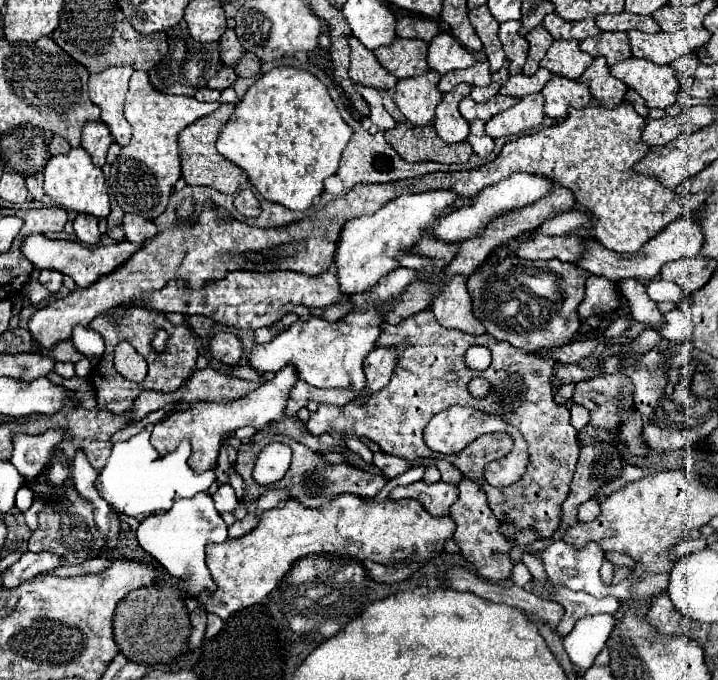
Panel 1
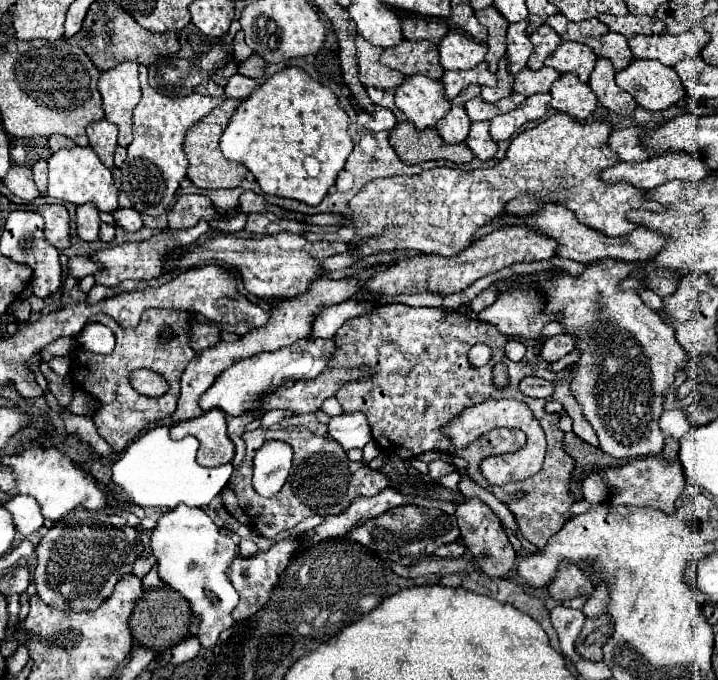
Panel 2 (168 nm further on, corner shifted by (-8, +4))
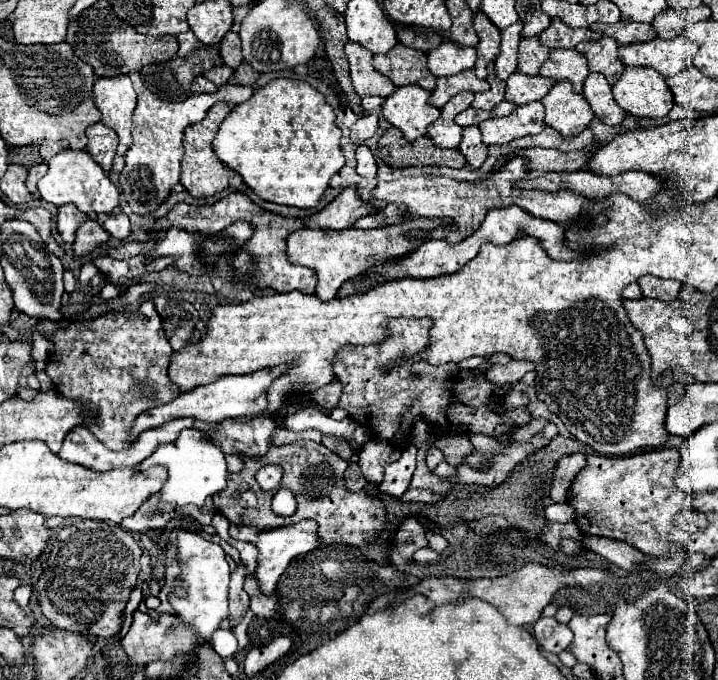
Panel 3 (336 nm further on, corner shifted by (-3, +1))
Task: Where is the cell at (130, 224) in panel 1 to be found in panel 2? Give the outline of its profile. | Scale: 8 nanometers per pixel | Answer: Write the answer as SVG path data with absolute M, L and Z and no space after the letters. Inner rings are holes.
M120 208L116 212L112 212L112 216L116 218L116 222L126 230L126 232L138 232L144 222L142 222L142 216L134 210L134 208Z

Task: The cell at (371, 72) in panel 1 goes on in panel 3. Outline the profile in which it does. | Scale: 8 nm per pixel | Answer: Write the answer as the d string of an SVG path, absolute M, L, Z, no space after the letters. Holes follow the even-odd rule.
M349 41L345 45L345 55L351 69L353 89L359 97L377 95L377 97L389 97L391 91L395 91L395 85L373 69L373 53L363 49L359 43Z

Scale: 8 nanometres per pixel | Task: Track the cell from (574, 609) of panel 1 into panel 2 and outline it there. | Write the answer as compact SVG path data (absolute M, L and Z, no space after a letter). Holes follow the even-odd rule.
M556 606L552 612L550 612L550 618L552 618L552 626L556 628L558 632L558 638L560 638L560 646L564 650L566 656L572 658L572 662L578 662L580 656L576 654L576 640L582 632L582 626L584 626L584 612L582 610L574 610L574 608L564 608L564 606Z

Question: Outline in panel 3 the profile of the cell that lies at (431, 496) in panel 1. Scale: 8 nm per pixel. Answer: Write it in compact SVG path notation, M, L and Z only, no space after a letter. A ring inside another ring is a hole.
M299 521L295 525L289 527L277 527L273 531L255 531L253 527L243 527L243 525L229 525L229 537L237 539L237 541L247 541L253 543L259 551L257 557L257 571L255 577L259 581L259 589L263 595L275 595L275 585L279 581L279 577L283 575L283 571L287 569L287 565L291 563L291 559L305 555L307 551L319 547L319 539L317 539L317 523L315 521Z

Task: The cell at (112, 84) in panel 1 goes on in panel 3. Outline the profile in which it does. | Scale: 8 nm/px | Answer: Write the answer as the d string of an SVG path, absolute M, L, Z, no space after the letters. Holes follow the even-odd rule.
M129 75L99 77L95 81L95 105L101 111L101 123L119 135L117 155L125 155L133 145L131 115L135 111L135 91Z

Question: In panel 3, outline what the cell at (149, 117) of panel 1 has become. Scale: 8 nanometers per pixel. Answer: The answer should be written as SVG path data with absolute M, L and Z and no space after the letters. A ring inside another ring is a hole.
M139 73L129 75L133 81L133 87L137 91L137 107L133 113L133 145L125 155L125 169L119 175L119 187L123 199L131 205L131 209L139 215L149 215L153 213L171 193L171 187L179 183L179 173L181 173L181 159L183 159L183 131L187 125L199 123L205 113L219 101L229 103L231 107L241 105L253 95L251 87L243 85L231 85L225 83L221 85L215 93L195 93L187 97L181 103L167 103L153 95L143 83Z

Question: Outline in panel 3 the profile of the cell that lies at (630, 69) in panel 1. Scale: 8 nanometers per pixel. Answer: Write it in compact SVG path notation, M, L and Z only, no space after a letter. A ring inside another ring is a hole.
M625 67L623 75L613 85L613 97L619 103L619 107L623 107L629 115L645 119L665 117L675 105L673 93L669 91L665 79L659 79L659 73L653 71L651 67Z

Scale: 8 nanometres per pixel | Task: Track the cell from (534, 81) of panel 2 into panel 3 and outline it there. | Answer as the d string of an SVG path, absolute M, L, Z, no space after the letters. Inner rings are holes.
M519 71L511 73L511 77L505 83L507 83L505 99L511 103L517 103L517 105L541 101L549 93L549 89L555 85L553 79L539 77L539 75L529 77L529 75L519 73Z

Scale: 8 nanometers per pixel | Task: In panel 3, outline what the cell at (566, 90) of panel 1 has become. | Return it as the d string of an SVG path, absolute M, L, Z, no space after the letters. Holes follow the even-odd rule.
M557 81L541 103L545 107L545 125L567 139L579 135L595 117L585 97L573 93L569 81Z

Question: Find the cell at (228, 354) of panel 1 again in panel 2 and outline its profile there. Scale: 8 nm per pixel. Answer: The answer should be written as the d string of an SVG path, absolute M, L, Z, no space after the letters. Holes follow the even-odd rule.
M190 312L190 316L192 316L192 348L206 350L206 348L214 348L216 344L222 342L220 330L216 328L216 324L200 324L192 312Z

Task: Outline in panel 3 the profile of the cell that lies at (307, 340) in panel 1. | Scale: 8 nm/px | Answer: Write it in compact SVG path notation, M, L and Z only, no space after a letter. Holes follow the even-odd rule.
M285 365L275 367L275 369L261 369L249 375L227 375L221 377L209 385L201 385L195 387L189 393L181 393L177 399L169 401L167 405L157 405L149 411L145 411L143 415L139 415L133 423L131 435L129 435L129 443L135 441L135 437L139 437L143 431L147 429L155 429L171 419L179 419L179 417L191 417L191 419L199 419L199 421L211 421L217 423L221 419L235 419L235 417L247 417L247 415L257 415L259 411L267 409L267 389L271 385L273 379L277 379L283 371L287 371Z

